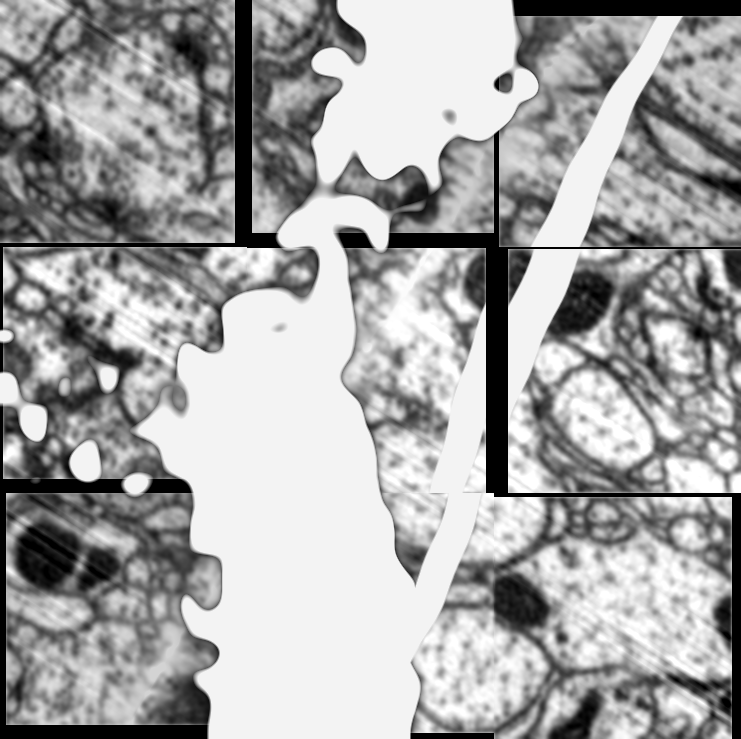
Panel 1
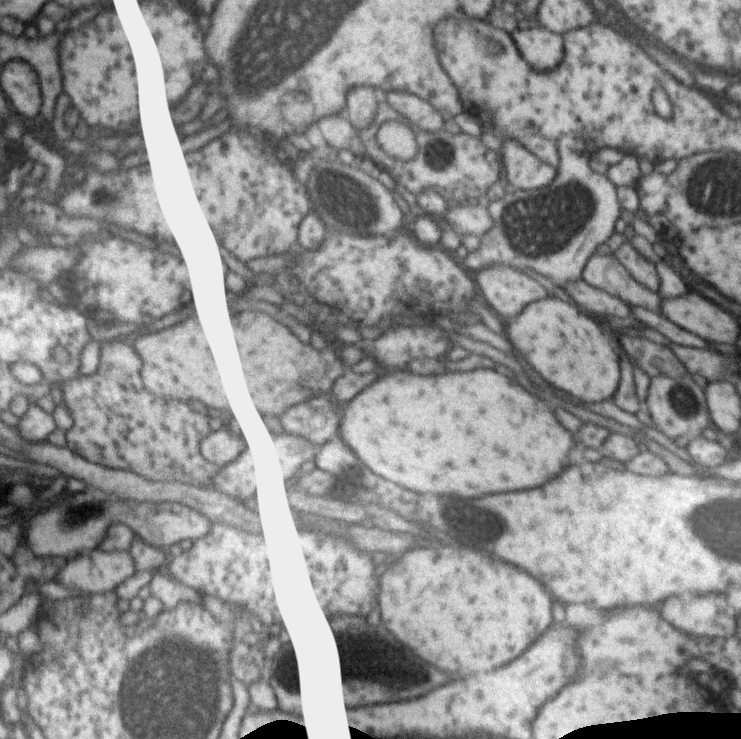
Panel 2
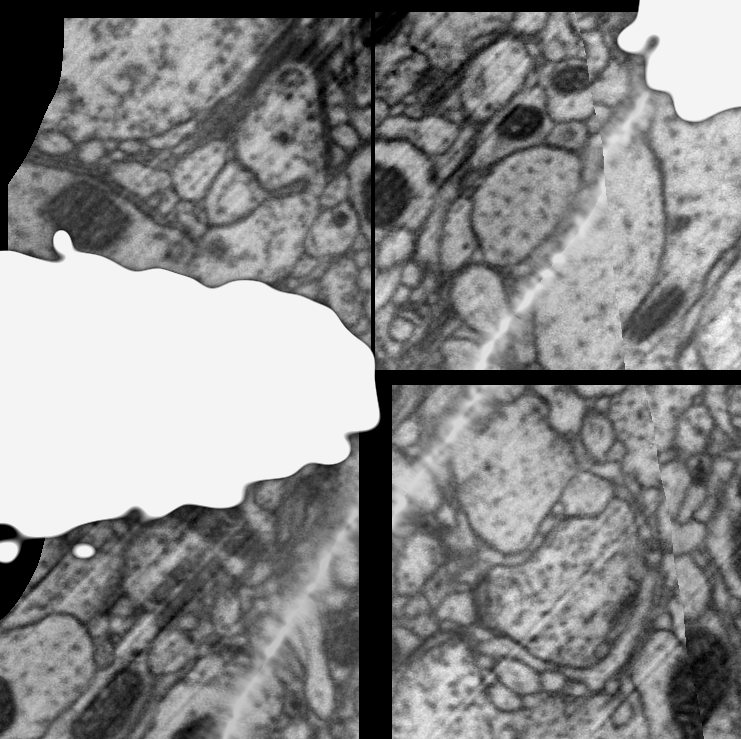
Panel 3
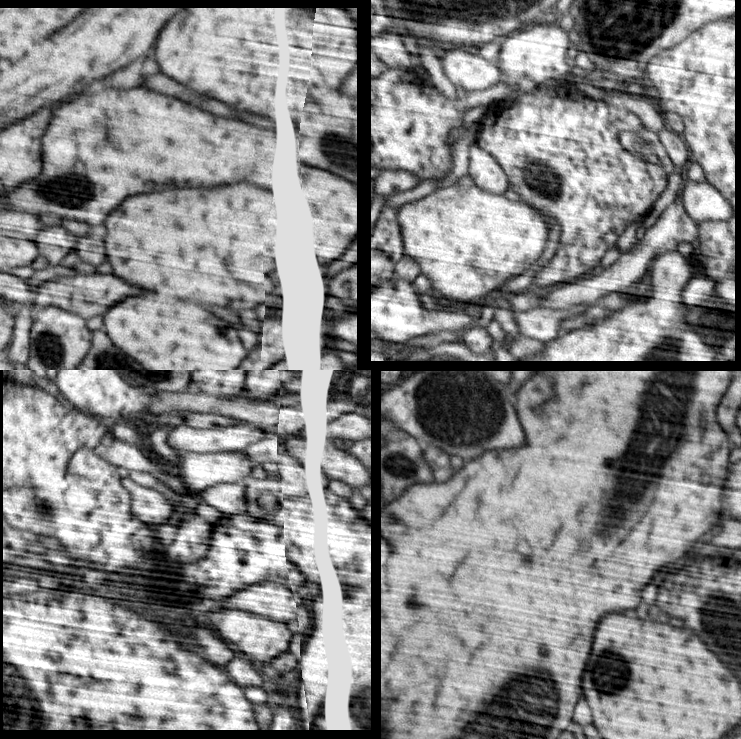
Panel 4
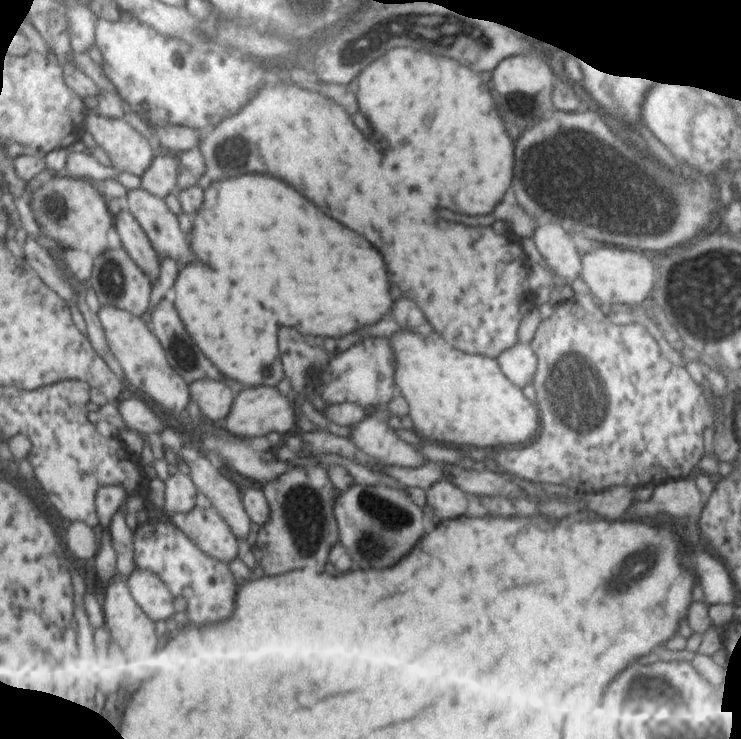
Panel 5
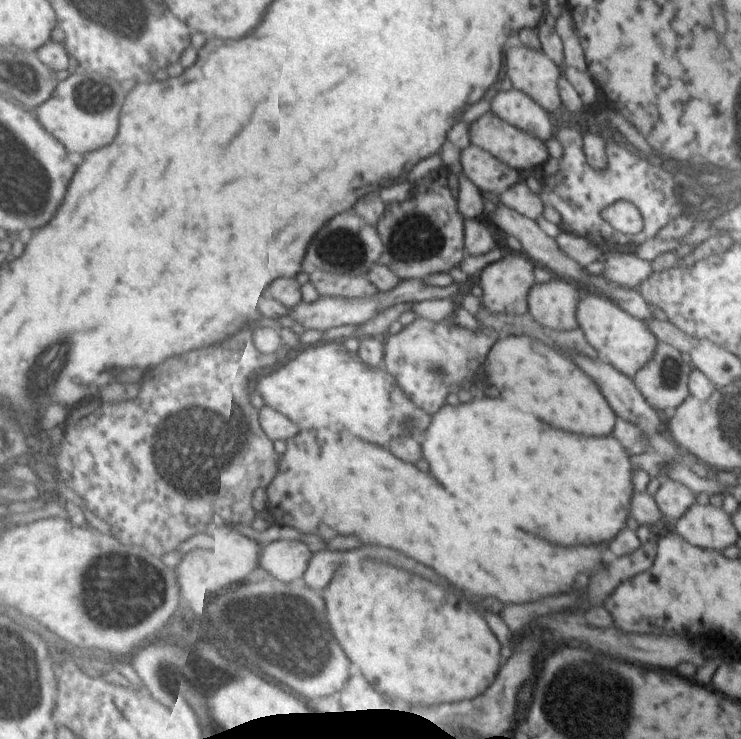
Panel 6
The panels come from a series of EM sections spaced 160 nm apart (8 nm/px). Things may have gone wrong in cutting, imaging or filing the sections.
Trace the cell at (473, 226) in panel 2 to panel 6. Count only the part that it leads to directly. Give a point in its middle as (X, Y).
(627, 270)

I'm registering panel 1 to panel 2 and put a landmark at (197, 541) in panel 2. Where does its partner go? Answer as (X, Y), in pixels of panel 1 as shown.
(199, 583)

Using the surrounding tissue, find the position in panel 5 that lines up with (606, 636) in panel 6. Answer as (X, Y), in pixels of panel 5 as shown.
(263, 61)

